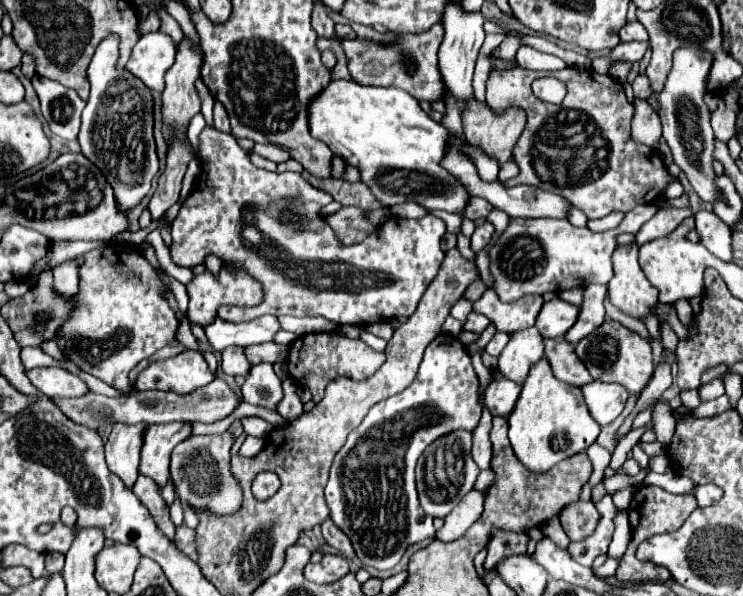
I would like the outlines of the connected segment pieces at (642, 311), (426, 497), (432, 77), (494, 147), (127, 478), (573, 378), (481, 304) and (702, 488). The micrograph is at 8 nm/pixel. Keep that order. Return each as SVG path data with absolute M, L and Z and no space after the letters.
M629 243L617 247L613 253L615 275L609 281L609 301L633 319L645 319L657 315L655 307L659 305L659 289L649 283L643 275L637 261L637 245Z
M455 431L453 435L445 435L443 439L437 439L437 443L431 443L431 447L427 447L427 451L423 451L419 457L415 473L419 503L423 511L431 517L449 515L461 497L473 489L479 475L479 467L471 459L471 433Z
M443 22L435 23L425 33L405 33L397 35L391 43L367 41L367 39L339 39L351 79L361 85L381 85L381 87L399 87L407 91L417 101L443 101L445 99L445 83L437 65L437 49L443 41Z
M473 99L465 101L467 107L463 107L461 111L461 119L463 119L463 135L471 145L483 147L489 155L495 155L495 159L499 159L501 163L505 163L511 157L511 151L519 139L519 135L523 133L525 125L527 125L527 115L521 107L507 107L503 113L495 113L487 103Z
M115 423L113 431L105 443L105 459L107 465L115 475L127 483L127 487L133 487L137 479L137 467L139 467L139 455L143 447L143 435L147 431L147 423Z
M545 339L545 357L553 369L553 375L559 381L575 387L593 381L589 371L583 367L581 359L575 355L573 343L565 339L559 339L559 343L553 339Z
M487 289L483 297L473 303L473 311L487 315L499 331L507 333L515 333L519 329L535 325L541 307L543 307L541 295L527 295L515 303L503 303L491 289Z
M699 485L695 487L695 499L699 503L699 507L709 507L719 503L723 497L723 489L717 485Z

